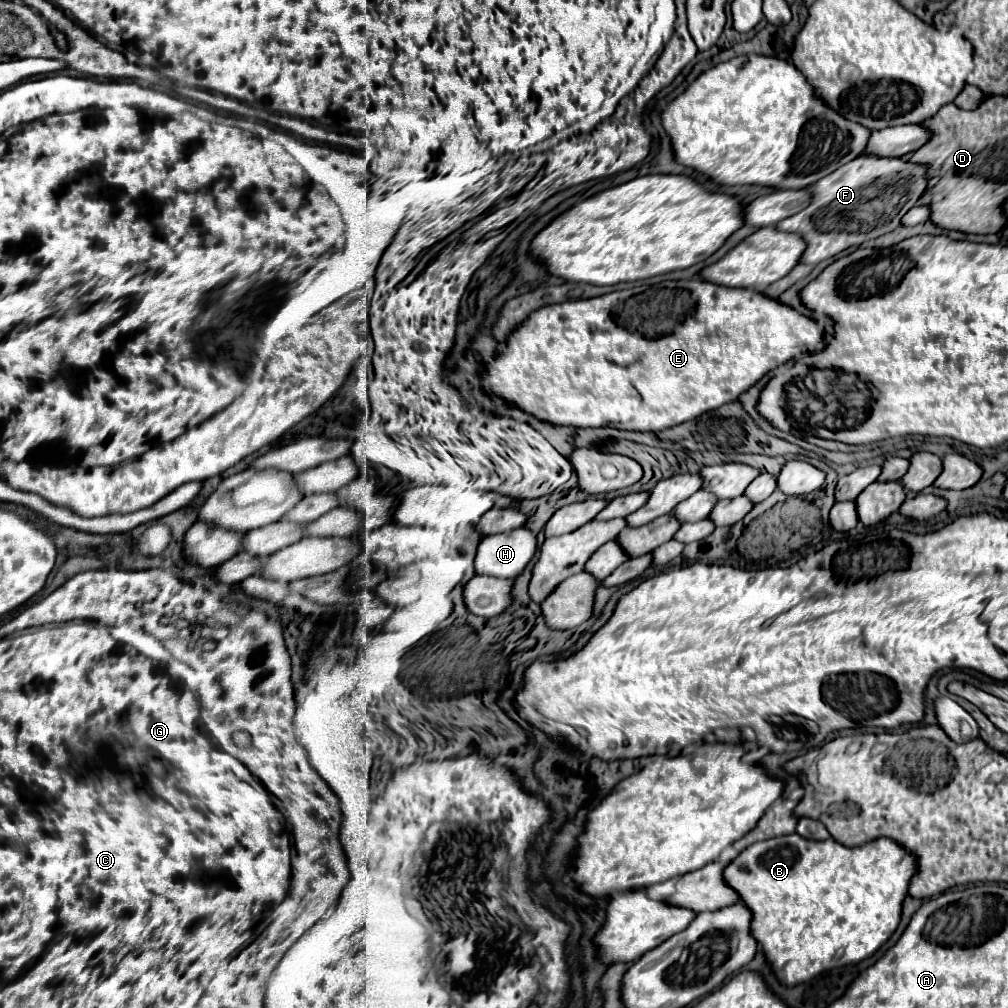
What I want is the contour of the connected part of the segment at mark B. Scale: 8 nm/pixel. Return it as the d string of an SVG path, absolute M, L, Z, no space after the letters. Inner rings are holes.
M788 834L756 842L742 850L724 868L724 880L742 898L744 906L750 908L750 934L762 948L774 978L782 986L796 986L810 982L826 970L870 958L898 928L902 900L906 898L908 882L914 872L914 856L890 838L878 838L864 846L846 848L832 838L812 842L798 834Z

